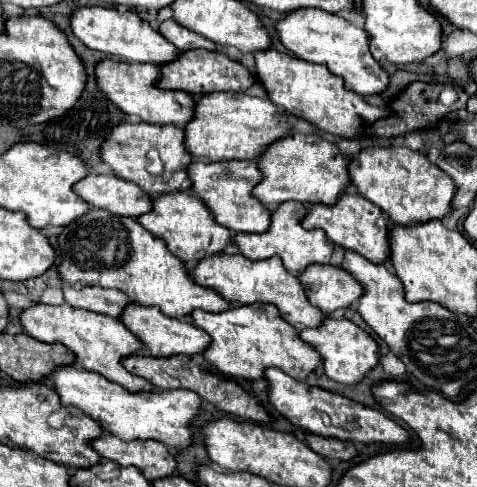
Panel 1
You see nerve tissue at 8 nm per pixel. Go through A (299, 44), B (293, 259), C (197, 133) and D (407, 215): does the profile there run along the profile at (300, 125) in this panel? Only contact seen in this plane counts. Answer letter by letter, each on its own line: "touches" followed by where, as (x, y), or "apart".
A: apart
B: touches (289, 200)
C: touches (278, 138)
D: touches (348, 172)

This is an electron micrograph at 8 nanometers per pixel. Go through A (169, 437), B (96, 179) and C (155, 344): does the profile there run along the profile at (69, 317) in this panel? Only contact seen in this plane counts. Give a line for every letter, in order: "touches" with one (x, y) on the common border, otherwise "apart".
A: touches (110, 380)
B: apart
C: touches (132, 333)

